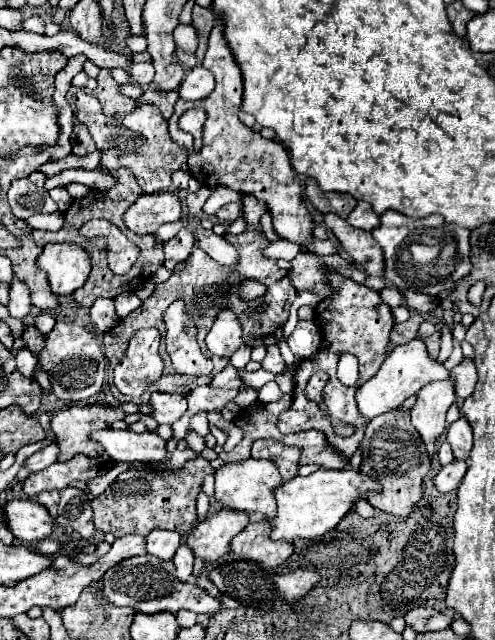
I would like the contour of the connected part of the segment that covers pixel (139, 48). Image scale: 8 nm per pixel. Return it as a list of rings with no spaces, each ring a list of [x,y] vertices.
[[[127,34],[125,38],[125,46],[131,50],[131,52],[143,52],[147,48],[147,40],[143,36],[135,36],[135,34]]]

